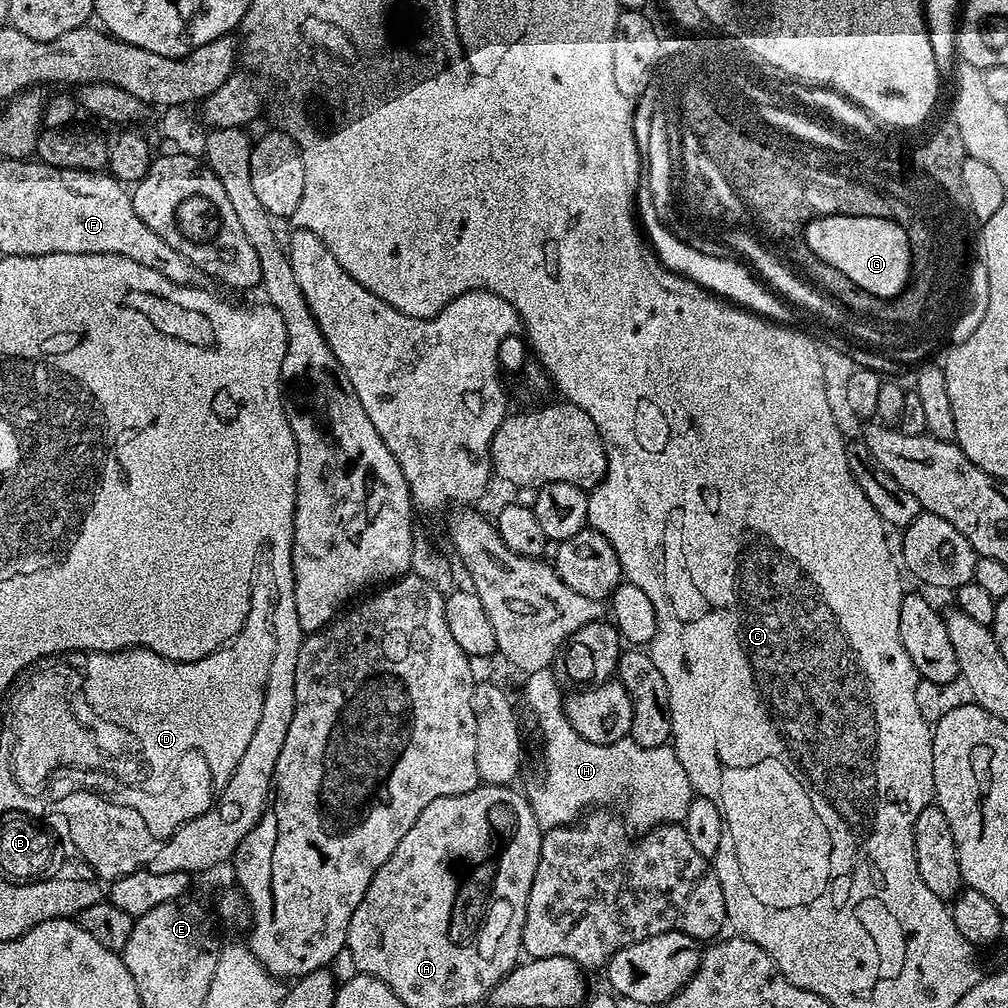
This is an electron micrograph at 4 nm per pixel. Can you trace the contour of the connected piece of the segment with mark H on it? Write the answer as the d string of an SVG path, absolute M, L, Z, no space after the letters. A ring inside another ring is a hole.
M546 667L523 677L524 700L536 719L536 728L544 743L544 777L530 791L530 803L540 829L574 824L593 806L611 806L619 810L629 829L636 831L637 828L637 833L640 834L657 824L679 824L684 821L686 810L690 810L694 789L690 778L686 778L686 770L682 770L682 762L678 762L676 751L668 744L653 748L638 746L638 742L630 738L609 744L586 742L586 738L582 738L582 734L578 734L578 730L570 726L564 714L562 691L560 692L560 684L552 671L551 667Z

